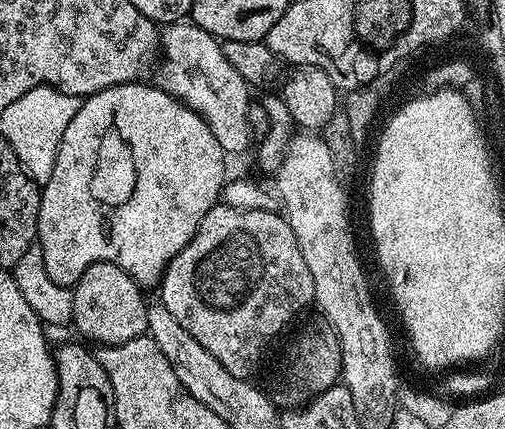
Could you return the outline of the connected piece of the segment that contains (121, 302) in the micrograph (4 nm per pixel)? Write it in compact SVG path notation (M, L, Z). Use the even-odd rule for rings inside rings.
M97 262L92 264L80 276L80 280L75 282L73 287L72 326L83 334L83 339L91 338L102 346L123 346L128 340L143 337L147 333L146 307L147 299L142 299L143 287L135 282L128 272L124 272L115 262Z

